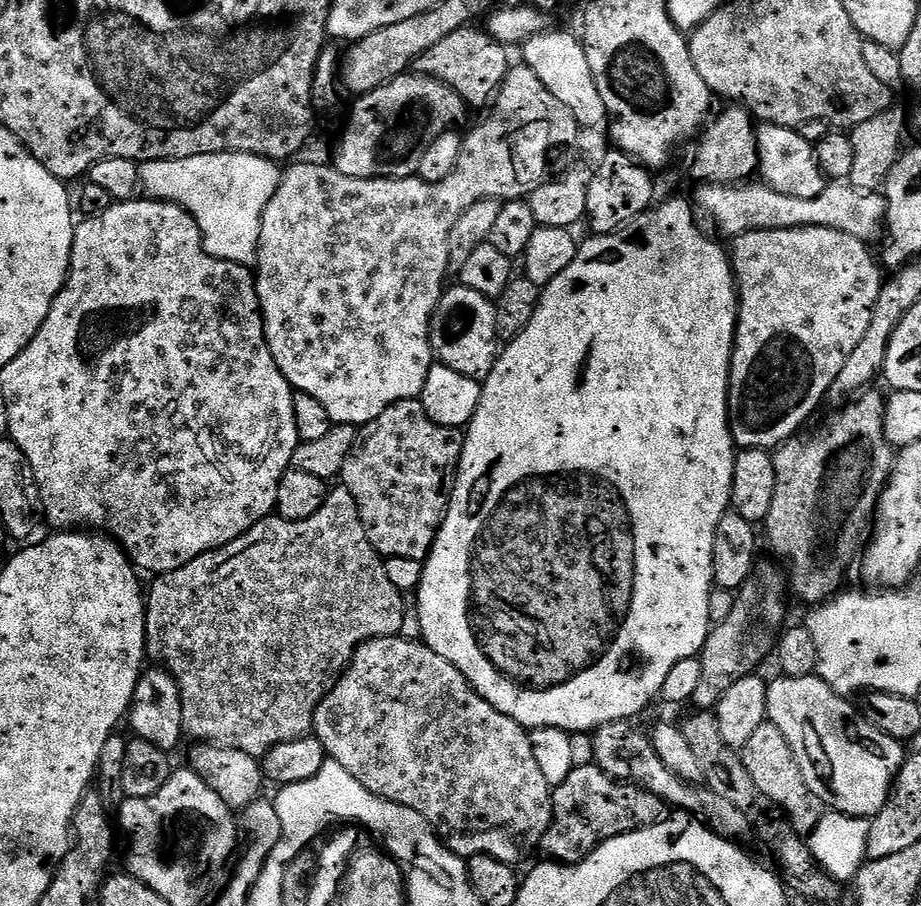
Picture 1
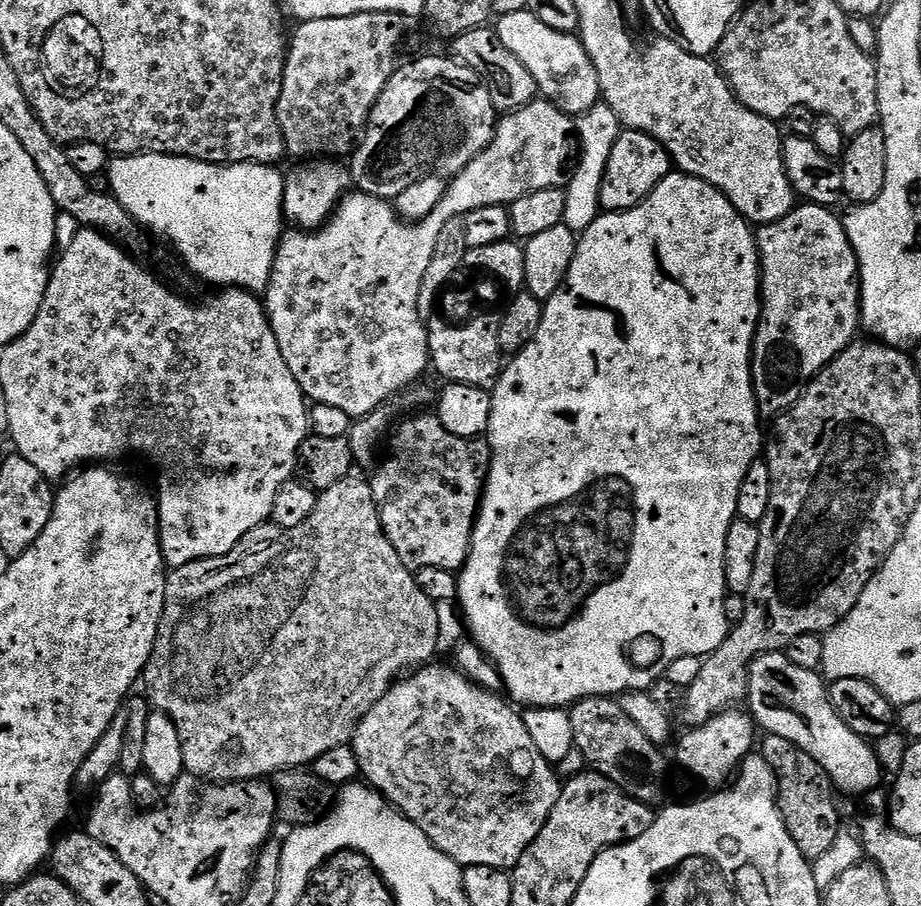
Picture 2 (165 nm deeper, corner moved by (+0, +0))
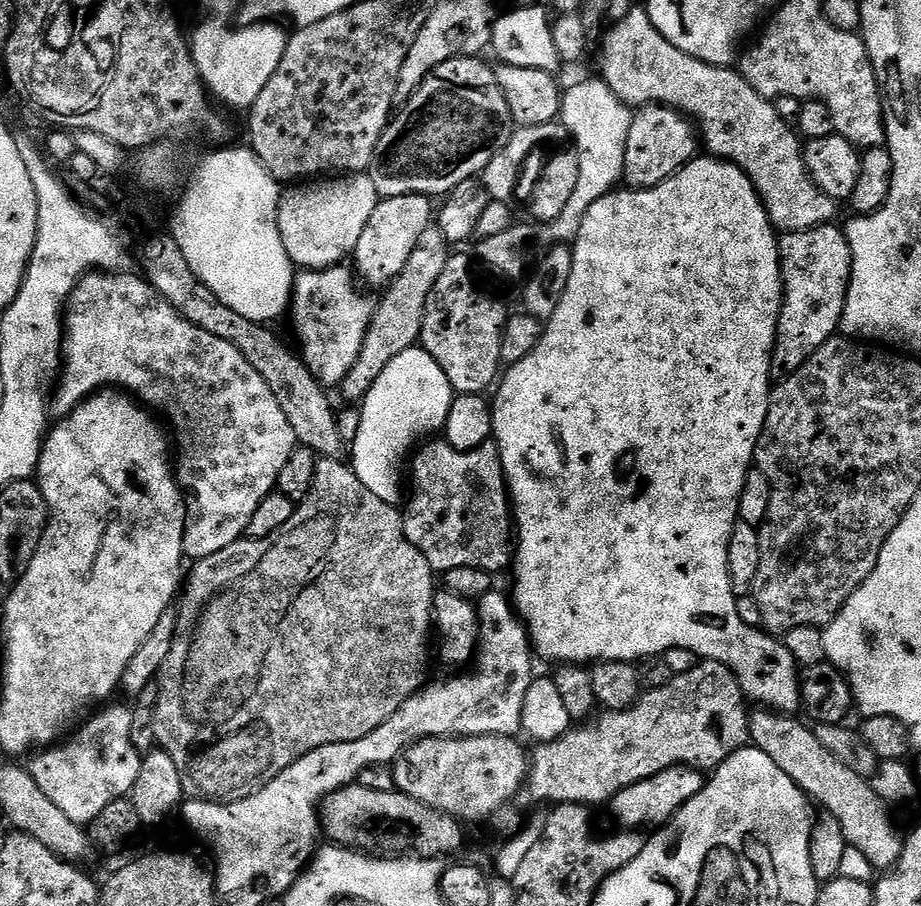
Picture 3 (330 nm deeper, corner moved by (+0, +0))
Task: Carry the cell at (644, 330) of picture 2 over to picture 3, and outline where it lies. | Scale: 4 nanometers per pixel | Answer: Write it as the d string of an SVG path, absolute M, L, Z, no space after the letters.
M711 154L697 155L682 170L675 172L666 182L662 182L653 188L638 188L635 190L613 190L607 196L598 198L585 217L582 218L581 230L575 243L571 245L573 269L570 272L569 281L566 283L565 293L558 303L557 310L543 325L544 333L541 340L533 348L529 356L522 358L517 364L511 365L503 373L498 387L495 389L496 397L491 397L492 406L492 435L500 446L500 457L504 467L504 476L508 480L510 503L514 513L514 569L516 568L516 585L510 591L514 601L516 615L524 621L535 655L544 660L557 660L560 666L591 666L601 660L626 660L629 662L643 662L649 658L663 657L671 648L690 650L698 658L717 660L726 665L735 674L740 683L740 691L753 705L763 706L765 709L781 714L796 714L801 711L800 685L798 677L798 665L796 659L786 650L786 646L775 635L752 627L738 618L736 609L737 596L732 593L730 586L730 570L728 569L728 547L730 546L730 534L732 528L738 522L740 515L740 495L742 486L746 482L748 473L756 459L756 443L762 434L762 426L766 422L768 413L768 398L774 387L774 369L772 366L772 354L776 350L776 331L778 330L778 318L780 307L784 305L784 279L780 273L780 241L778 233L772 227L772 219L764 209L764 202L760 199L753 186L752 180L736 164L728 160L719 159Z

